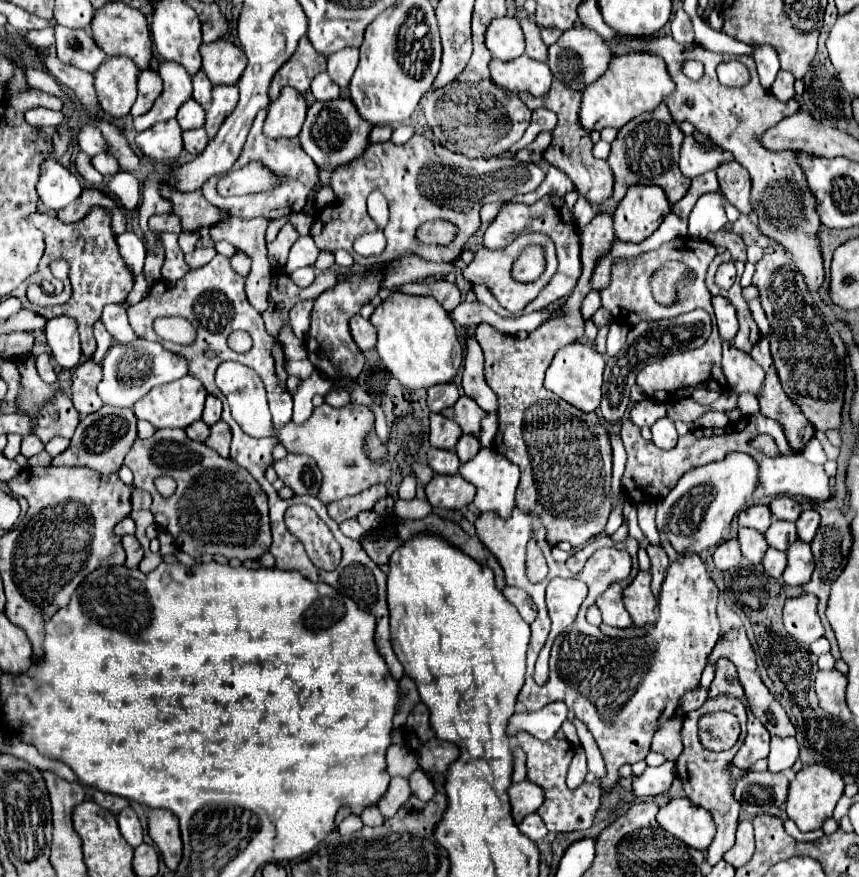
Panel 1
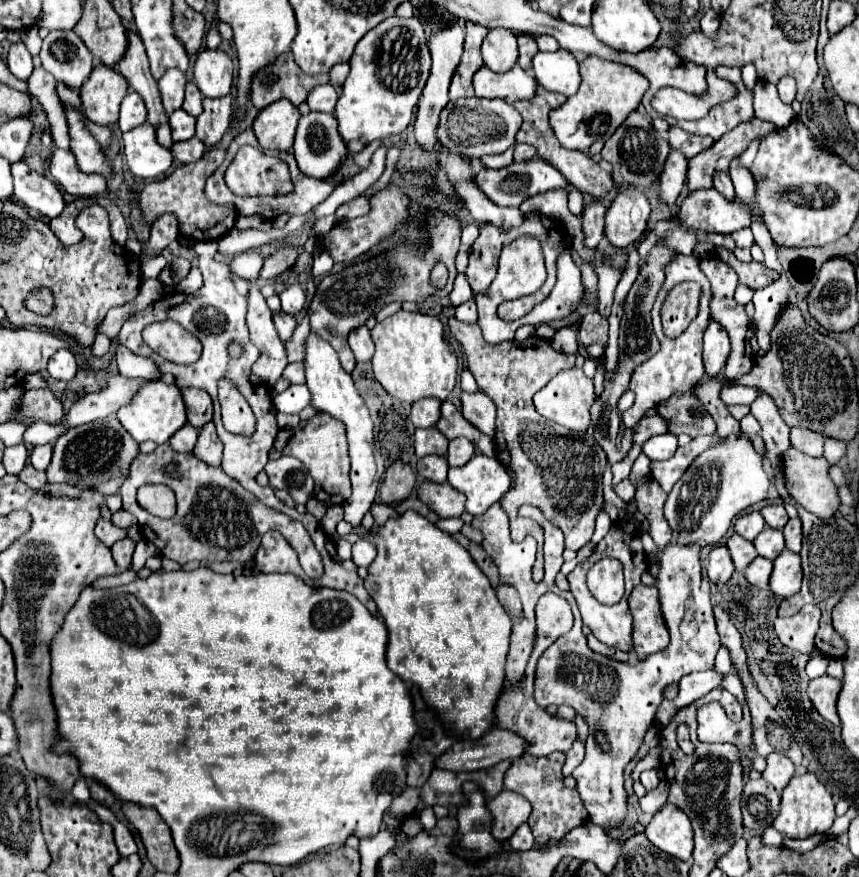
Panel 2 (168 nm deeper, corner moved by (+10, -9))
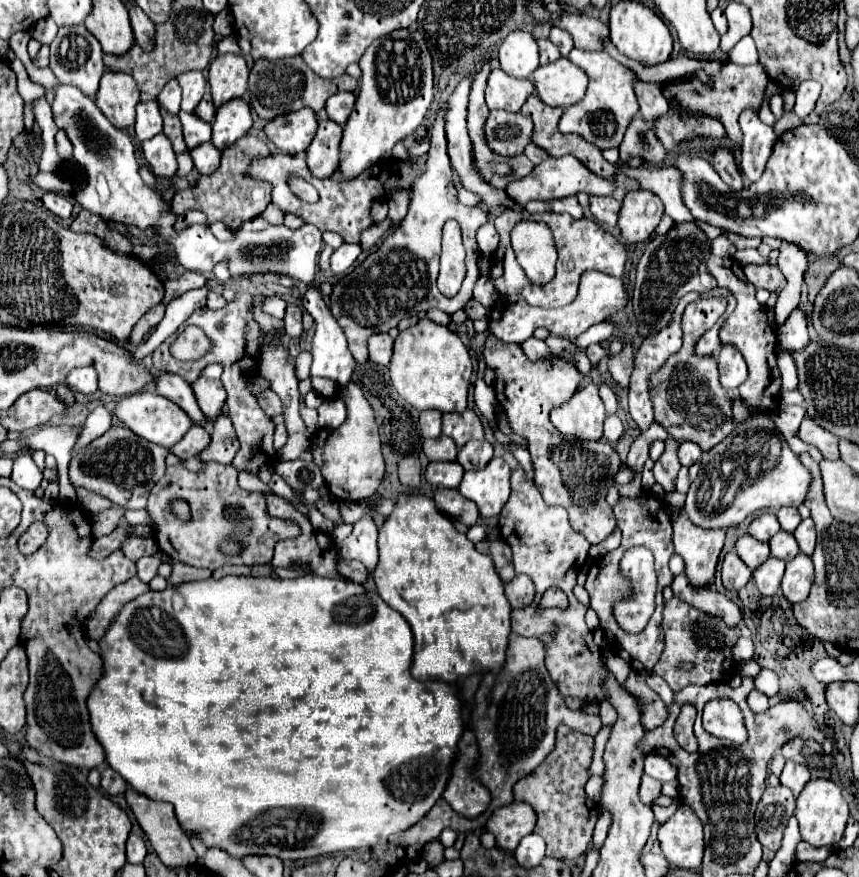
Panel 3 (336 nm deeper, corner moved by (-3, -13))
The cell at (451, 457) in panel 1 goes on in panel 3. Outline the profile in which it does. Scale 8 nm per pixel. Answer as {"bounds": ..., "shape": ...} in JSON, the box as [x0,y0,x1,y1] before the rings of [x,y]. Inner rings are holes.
{"bounds":[424,461,462,489],"shape":[[[458,461],[452,463],[428,463],[424,477],[434,487],[446,487],[446,489],[458,489],[462,481],[462,465]]]}

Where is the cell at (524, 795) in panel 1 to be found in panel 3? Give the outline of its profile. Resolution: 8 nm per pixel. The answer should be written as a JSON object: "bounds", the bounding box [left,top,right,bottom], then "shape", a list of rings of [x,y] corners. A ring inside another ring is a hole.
{"bounds":[486,803,536,851],"shape":[[[510,803],[492,813],[486,823],[486,831],[496,837],[496,847],[504,851],[514,851],[522,837],[530,835],[536,825],[536,813],[526,803]]]}

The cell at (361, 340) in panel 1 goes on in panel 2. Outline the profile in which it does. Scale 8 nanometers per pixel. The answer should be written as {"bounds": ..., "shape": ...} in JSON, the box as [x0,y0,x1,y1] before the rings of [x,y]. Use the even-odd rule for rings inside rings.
{"bounds":[347,309,457,403],"shape":[[[399,309],[395,315],[387,317],[385,321],[377,321],[377,325],[371,329],[371,337],[369,337],[369,329],[363,325],[353,329],[347,341],[357,363],[371,359],[367,357],[367,353],[373,351],[373,343],[375,343],[375,355],[371,359],[375,379],[395,399],[405,403],[415,403],[423,397],[437,397],[445,401],[447,395],[453,391],[457,377],[457,357],[451,345],[447,343],[445,327],[437,317]]]}

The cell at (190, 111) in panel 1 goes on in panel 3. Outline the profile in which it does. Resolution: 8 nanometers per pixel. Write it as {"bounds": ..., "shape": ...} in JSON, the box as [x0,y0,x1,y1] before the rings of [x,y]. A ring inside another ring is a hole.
{"bounds":[178,111,212,149],"shape":[[[180,111],[178,117],[180,117],[182,127],[184,127],[184,141],[186,141],[188,149],[194,149],[196,145],[210,141],[210,133],[212,133],[210,123],[202,121],[194,113],[186,113],[186,111]]]}

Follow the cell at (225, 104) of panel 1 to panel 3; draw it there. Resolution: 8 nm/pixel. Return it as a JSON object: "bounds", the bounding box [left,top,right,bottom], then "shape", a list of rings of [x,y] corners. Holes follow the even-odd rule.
{"bounds":[212,99,252,151],"shape":[[[246,99],[228,101],[216,111],[212,123],[212,143],[220,151],[224,151],[234,141],[244,137],[250,127],[252,127],[252,115],[248,101]]]}

